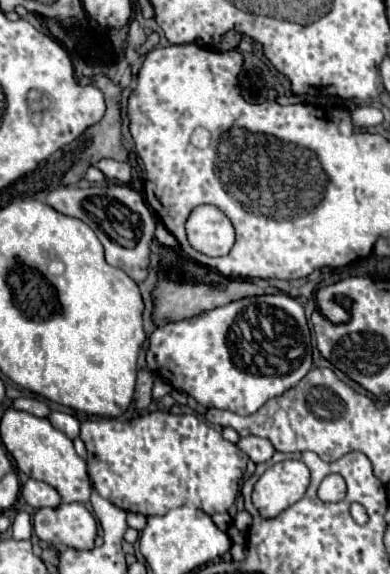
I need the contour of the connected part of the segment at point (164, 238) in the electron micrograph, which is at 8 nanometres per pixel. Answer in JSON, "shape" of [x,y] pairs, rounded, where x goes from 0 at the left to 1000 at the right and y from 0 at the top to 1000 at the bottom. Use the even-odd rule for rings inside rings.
{"shape":[[[403,385],[403,399],[397,399],[397,413],[403,413],[403,420],[413,423],[413,427],[428,427],[428,430],[444,430],[444,427],[454,427],[454,420],[449,420],[449,413],[423,399],[423,392],[413,389],[413,385]]]}

